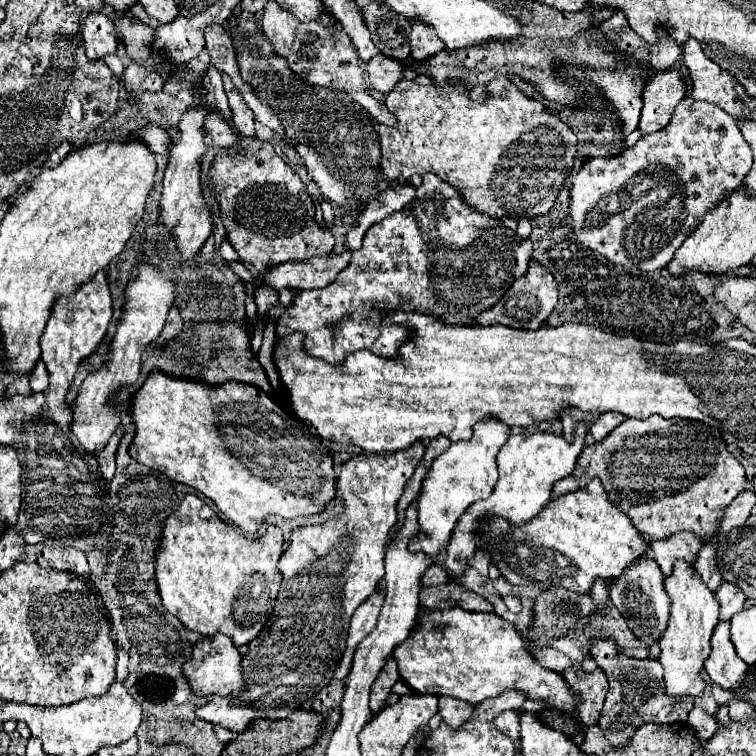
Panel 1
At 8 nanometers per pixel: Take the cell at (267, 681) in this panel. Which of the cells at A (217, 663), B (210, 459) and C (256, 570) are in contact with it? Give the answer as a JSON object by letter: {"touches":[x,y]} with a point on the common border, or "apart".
{"A":{"touches":[219,695]},"B":{"touches":[335,486]},"C":{"touches":[275,600]}}

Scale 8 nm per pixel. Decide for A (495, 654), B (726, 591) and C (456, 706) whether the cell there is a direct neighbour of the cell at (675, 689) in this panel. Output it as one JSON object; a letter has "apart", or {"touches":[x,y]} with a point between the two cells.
{"A":"apart","B":{"touches":[719,605]},"C":"apart"}

